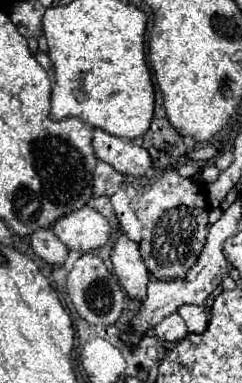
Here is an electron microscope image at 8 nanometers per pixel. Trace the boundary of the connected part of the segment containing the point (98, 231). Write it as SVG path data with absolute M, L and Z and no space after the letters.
M86 205L68 215L62 215L50 229L70 251L78 253L88 253L102 247L110 235L108 221Z

